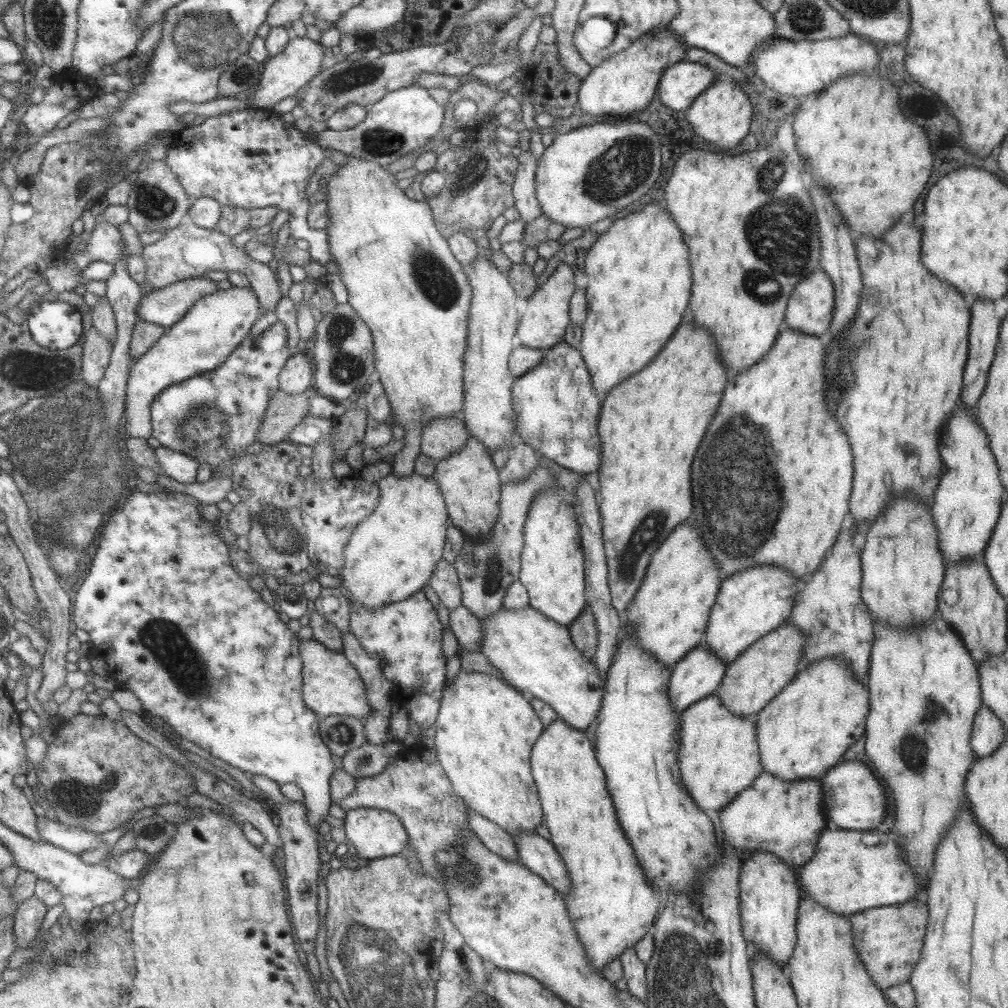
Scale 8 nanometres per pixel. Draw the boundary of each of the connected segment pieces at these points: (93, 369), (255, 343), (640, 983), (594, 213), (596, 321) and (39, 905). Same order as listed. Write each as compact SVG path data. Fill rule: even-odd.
M93 327L87 330L86 343L84 344L84 369L81 372L81 379L92 389L104 375L111 349L112 344L104 336L97 334Z
M279 321L254 340L245 337L228 358L213 370L190 376L181 382L166 386L159 392L150 404L151 437L156 438L165 448L183 454L194 454L199 462L207 462L211 466L212 473L216 472L216 466L231 467L234 458L244 454L244 450L256 441L256 434L268 402L280 389L278 376L285 362L290 358L289 353L288 334Z
M634 945L626 946L618 959L622 966L622 977L626 980L626 989L635 998L644 1002L647 992L646 964L637 958Z
M615 122L615 124L595 123L591 126L580 126L569 130L566 134L555 135L551 146L544 149L536 160L534 172L535 198L541 206L541 214L551 222L564 228L581 228L589 226L599 219L604 219L617 210L625 208L655 182L661 168L659 157L660 144L657 135L641 122Z
M649 202L643 208L612 222L585 253L583 272L587 276L584 297L586 317L582 324L579 353L590 374L595 392L604 396L609 389L641 370L651 356L661 350L673 330L683 318L689 300L692 278L689 276L687 246L679 228L671 220L664 206Z
M34 895L20 904L15 916L17 949L32 948L32 942L38 937L39 928L47 912L49 912L47 904Z

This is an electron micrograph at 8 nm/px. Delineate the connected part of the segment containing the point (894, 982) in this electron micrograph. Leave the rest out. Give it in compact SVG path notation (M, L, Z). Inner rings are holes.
M923 900L878 906L849 916L852 941L860 961L879 990L907 983L922 951L928 912Z

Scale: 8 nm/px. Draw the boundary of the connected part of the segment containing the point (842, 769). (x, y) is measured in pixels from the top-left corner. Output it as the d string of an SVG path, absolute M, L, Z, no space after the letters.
M851 760L833 766L827 774L821 777L824 792L825 814L829 826L845 830L860 830L872 832L881 828L885 820L885 794L879 780L863 762Z

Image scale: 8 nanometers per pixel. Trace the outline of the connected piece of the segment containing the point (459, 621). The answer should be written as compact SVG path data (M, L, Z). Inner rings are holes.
M463 605L448 614L448 628L457 639L457 656L460 652L478 652L482 641L482 622Z

